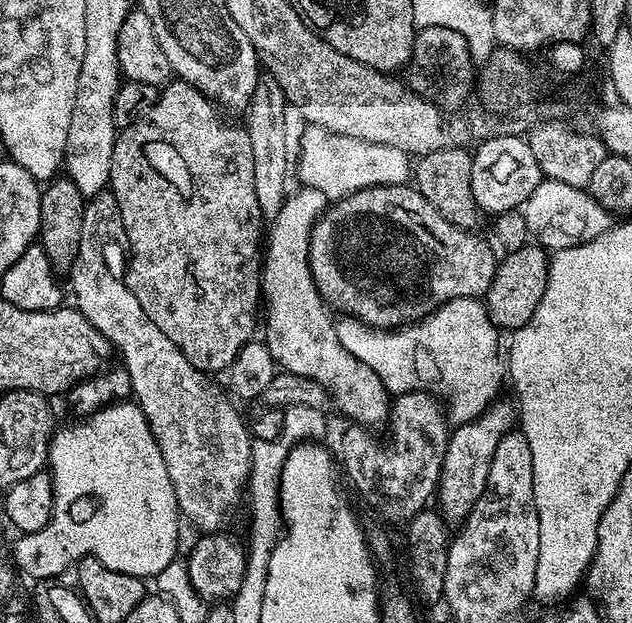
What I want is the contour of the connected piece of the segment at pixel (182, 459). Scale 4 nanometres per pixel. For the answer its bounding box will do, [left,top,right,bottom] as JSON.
[69,189,253,532]

